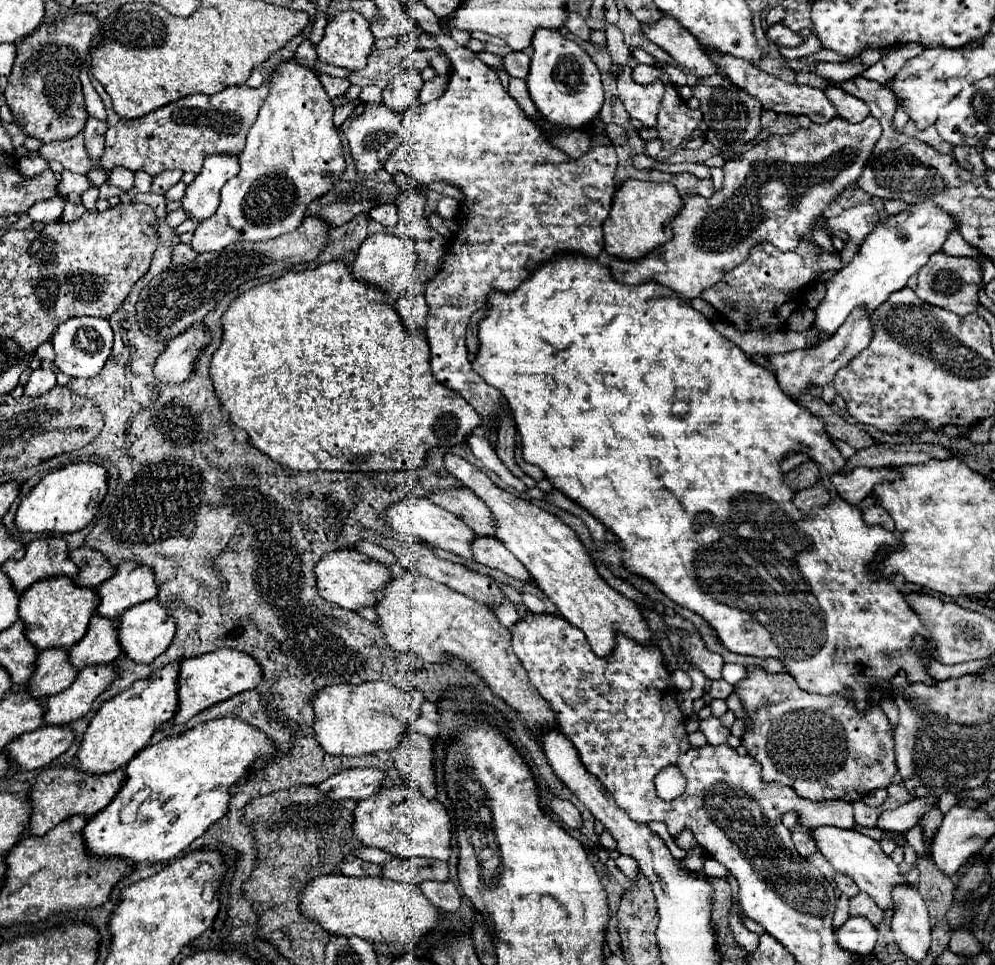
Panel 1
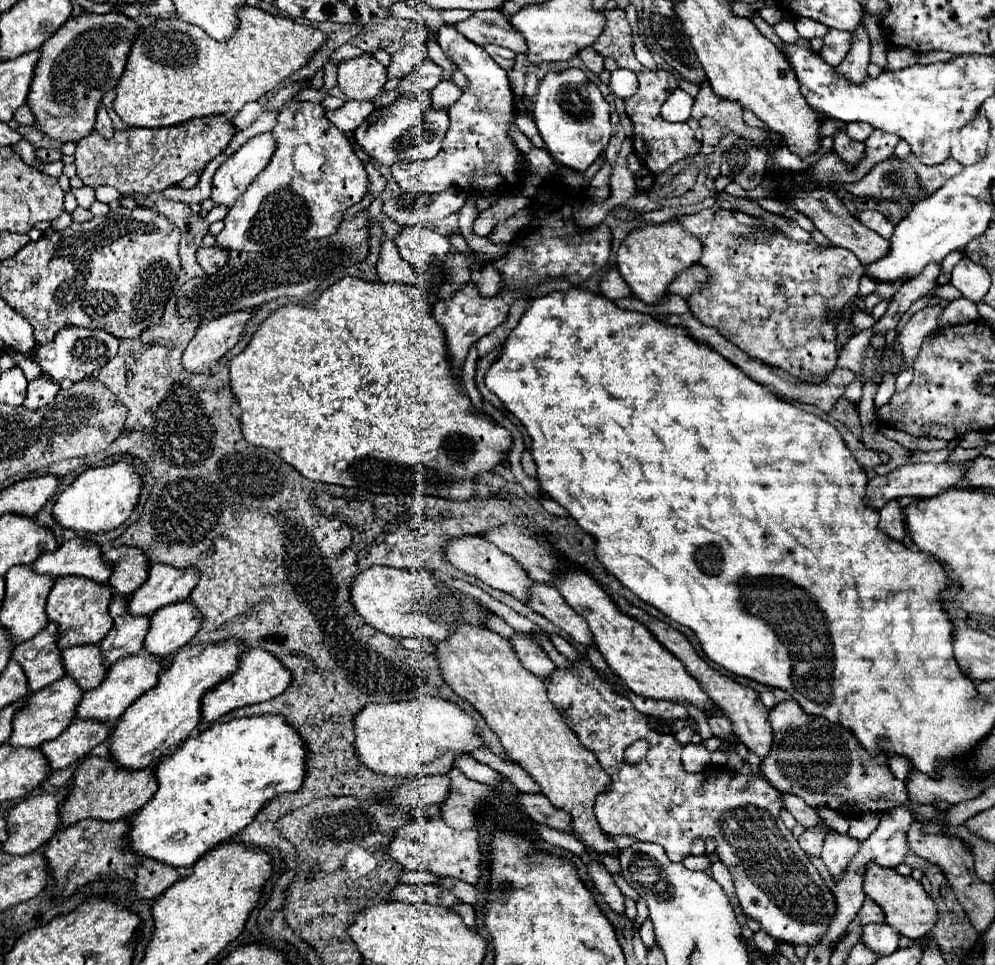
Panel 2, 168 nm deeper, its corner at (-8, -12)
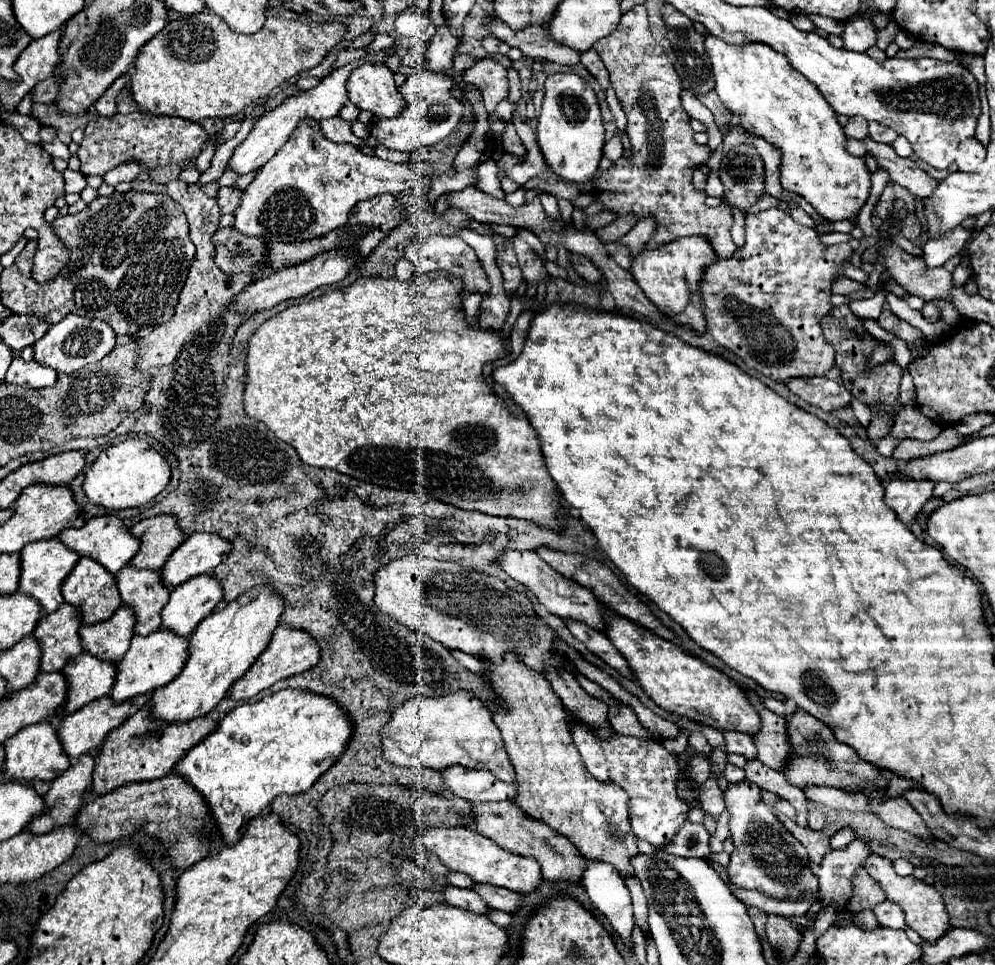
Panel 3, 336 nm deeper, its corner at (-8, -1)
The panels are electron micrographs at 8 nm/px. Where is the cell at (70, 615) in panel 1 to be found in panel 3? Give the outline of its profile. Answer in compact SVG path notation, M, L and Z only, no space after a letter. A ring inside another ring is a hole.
M79 558L79 562L71 570L71 574L67 574L67 578L63 580L61 594L63 594L63 600L67 604L79 608L81 624L105 622L121 606L121 598L119 598L119 590L117 590L117 584L115 584L115 576L111 572L107 572L103 566L99 566L91 558Z

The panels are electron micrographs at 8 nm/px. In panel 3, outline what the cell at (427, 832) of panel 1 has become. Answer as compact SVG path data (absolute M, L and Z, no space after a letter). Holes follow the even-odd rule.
M463 826L425 828L419 834L417 844L425 846L425 850L433 852L447 868L457 870L457 872L465 872L467 876L471 876L473 882L495 884L495 886L509 888L513 892L533 892L541 882L541 868L533 858L525 858L521 854L509 852L509 850L501 848L497 842L493 842L491 838L487 838L475 830L463 828Z

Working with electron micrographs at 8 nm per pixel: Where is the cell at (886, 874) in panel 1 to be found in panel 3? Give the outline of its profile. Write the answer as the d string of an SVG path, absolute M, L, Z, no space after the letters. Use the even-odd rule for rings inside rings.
M877 854L867 858L865 868L871 874L871 878L883 888L883 892L887 894L887 900L891 900L891 902L895 902L895 904L899 904L903 908L905 918L907 918L907 926L911 930L915 930L923 940L935 942L937 938L941 938L941 934L947 932L947 928L949 928L949 914L945 910L941 894L933 886L925 884L923 880L919 880L915 876L899 876L893 870L893 864L887 858L877 856Z

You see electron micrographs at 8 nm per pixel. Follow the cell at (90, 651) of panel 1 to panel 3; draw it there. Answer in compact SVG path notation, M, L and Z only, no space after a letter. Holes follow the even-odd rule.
M125 566L117 574L117 586L121 594L121 606L129 606L135 616L133 634L147 636L161 628L161 608L165 606L169 592L161 584L157 570L137 570Z

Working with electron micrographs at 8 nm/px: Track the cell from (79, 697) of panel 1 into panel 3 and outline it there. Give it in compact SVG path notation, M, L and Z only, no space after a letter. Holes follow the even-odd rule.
M157 630L149 636L133 636L131 648L123 656L123 660L117 662L115 684L109 692L109 698L113 698L113 702L125 702L127 698L135 698L139 694L147 694L155 688L161 688L183 670L185 660L187 660L187 638L179 638L169 630Z

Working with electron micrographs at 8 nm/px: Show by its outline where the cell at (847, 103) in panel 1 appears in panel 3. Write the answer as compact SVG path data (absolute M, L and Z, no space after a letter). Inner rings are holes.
M851 116L849 122L847 122L847 126L845 126L845 134L849 138L855 138L855 140L861 140L861 138L869 136L869 132L867 132L867 120L863 120L859 116Z

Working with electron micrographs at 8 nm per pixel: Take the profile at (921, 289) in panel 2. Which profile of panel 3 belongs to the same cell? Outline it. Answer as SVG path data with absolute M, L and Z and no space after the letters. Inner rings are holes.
M957 226L955 230L949 230L939 240L927 240L923 246L923 260L927 268L939 268L949 258L957 256L961 248L965 246L965 240L971 232L967 232L963 226Z

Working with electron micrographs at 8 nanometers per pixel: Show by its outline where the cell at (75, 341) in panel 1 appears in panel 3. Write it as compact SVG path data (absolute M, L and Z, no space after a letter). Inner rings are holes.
M67 314L59 324L49 326L47 334L39 338L39 342L33 344L33 352L39 364L49 366L55 372L71 374L91 362L101 360L113 350L113 346L115 346L115 332L111 330L107 322L97 320L97 318L83 318L77 314Z

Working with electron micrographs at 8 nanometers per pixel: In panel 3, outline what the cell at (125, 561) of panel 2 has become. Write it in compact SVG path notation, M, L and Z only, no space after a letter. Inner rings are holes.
M153 516L131 526L131 534L139 540L139 550L131 558L131 566L159 570L169 554L179 546L187 536L177 528L173 516Z

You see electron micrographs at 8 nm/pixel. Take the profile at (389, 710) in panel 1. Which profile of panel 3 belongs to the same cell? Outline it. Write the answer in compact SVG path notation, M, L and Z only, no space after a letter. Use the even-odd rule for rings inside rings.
M457 690L447 696L417 696L399 706L381 730L381 746L387 762L395 766L425 766L443 770L453 764L467 768L487 768L495 778L515 786L515 770L503 746L499 728L493 724L491 710L471 692Z

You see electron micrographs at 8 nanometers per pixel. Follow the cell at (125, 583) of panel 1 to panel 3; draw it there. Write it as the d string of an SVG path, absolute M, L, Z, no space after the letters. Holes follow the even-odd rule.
M191 534L181 546L173 550L161 568L161 582L169 590L195 578L199 574L211 574L217 564L229 554L231 546L215 534Z

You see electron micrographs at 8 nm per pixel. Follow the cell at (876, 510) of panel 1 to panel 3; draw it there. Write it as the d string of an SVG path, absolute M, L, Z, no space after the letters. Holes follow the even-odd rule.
M893 476L885 488L883 502L897 514L897 518L905 526L911 526L917 512L931 498L933 486L935 484L931 480L901 480L899 476Z

